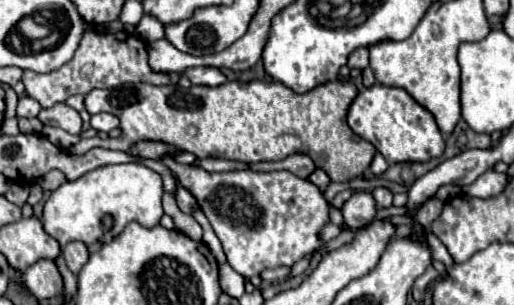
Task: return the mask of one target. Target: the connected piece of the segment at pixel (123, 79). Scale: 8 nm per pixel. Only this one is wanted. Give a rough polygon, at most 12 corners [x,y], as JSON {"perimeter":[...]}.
{"perimeter":[[85,32],[55,72],[25,70],[43,108],[127,82],[175,84],[153,74],[143,40]]}

